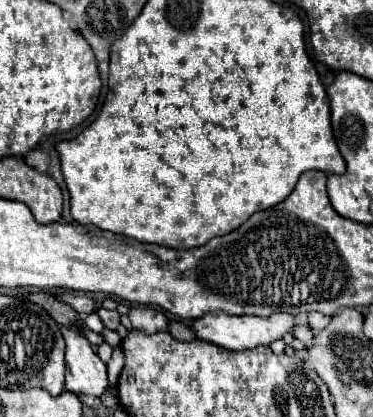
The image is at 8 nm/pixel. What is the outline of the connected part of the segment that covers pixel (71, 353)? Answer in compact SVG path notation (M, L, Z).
M60 326L66 342L66 390L74 394L100 396L106 386L106 364L92 350L78 326Z

